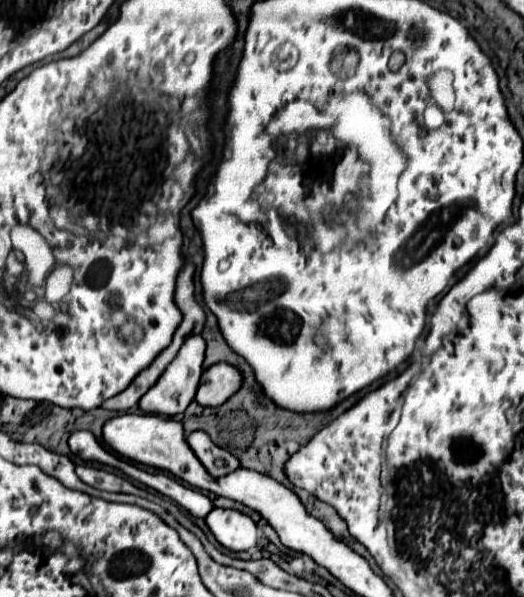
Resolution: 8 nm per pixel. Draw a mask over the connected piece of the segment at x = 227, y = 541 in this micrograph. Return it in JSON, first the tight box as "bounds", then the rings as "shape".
{"bounds":[206,507,258,551],"shape":[[[214,507],[206,517],[206,525],[216,541],[230,551],[246,551],[256,545],[258,529],[254,521],[236,509]]]}

